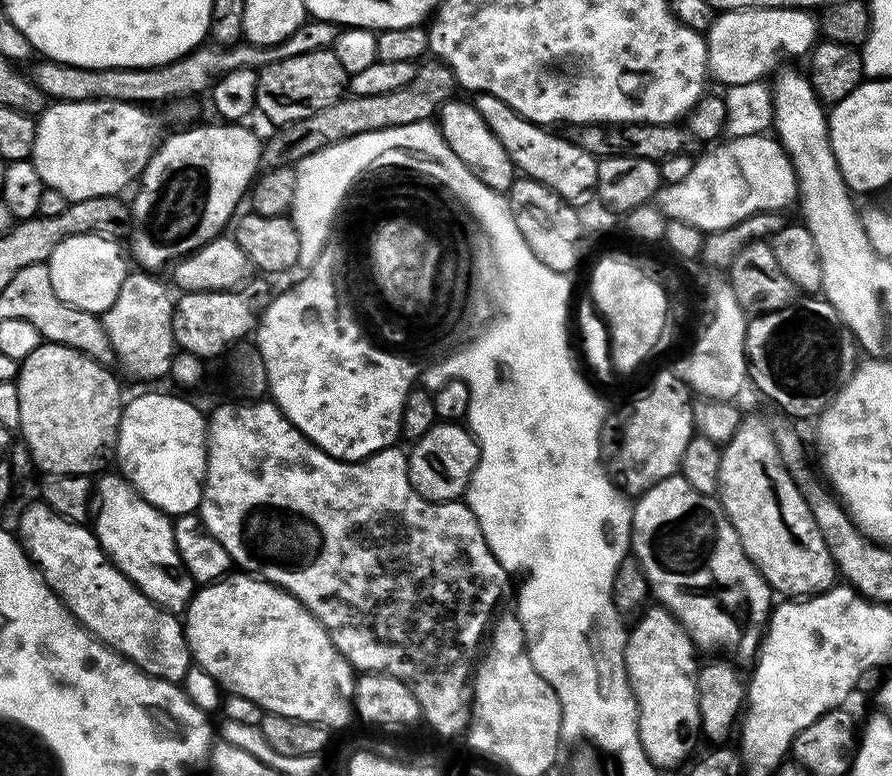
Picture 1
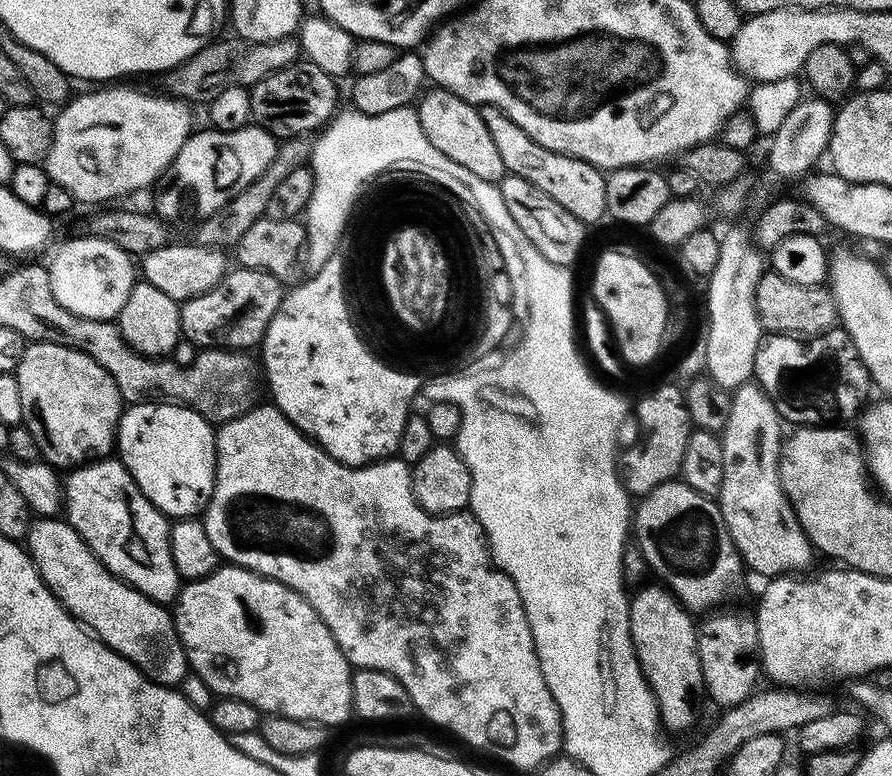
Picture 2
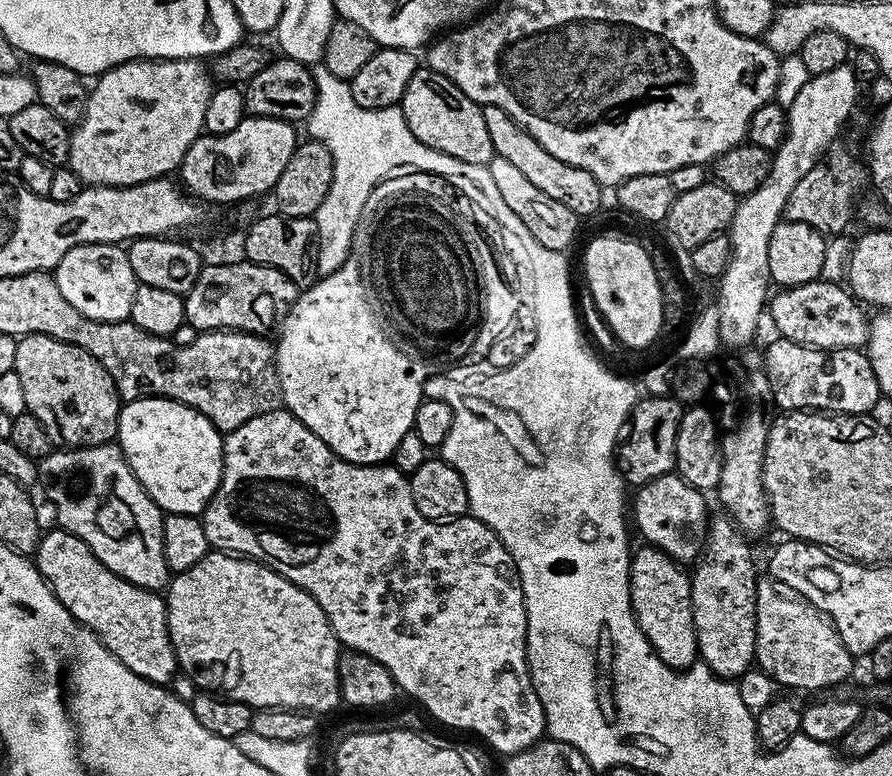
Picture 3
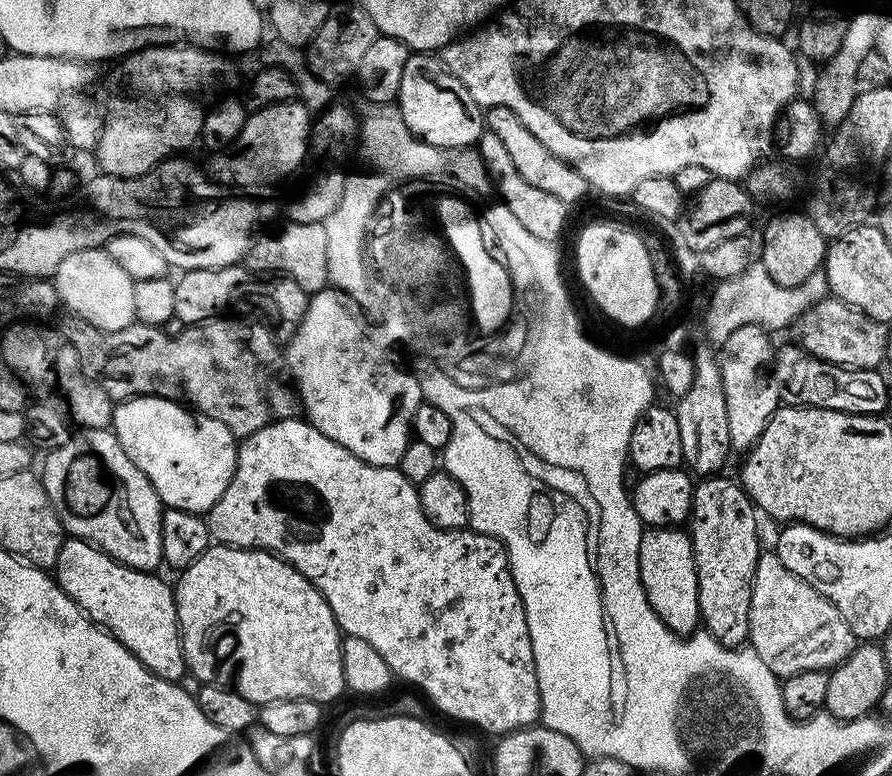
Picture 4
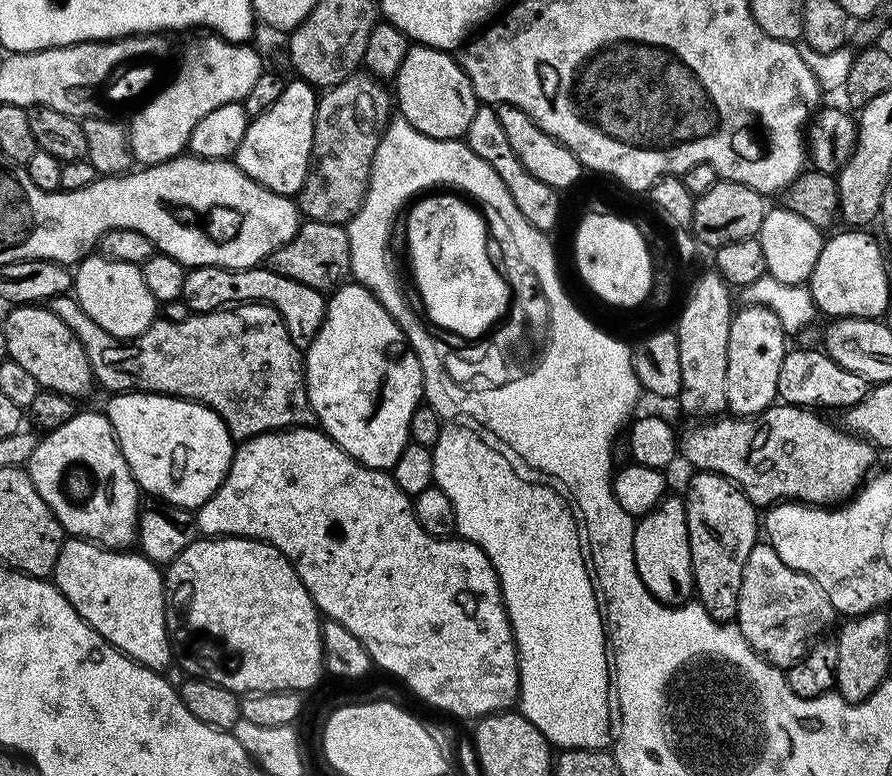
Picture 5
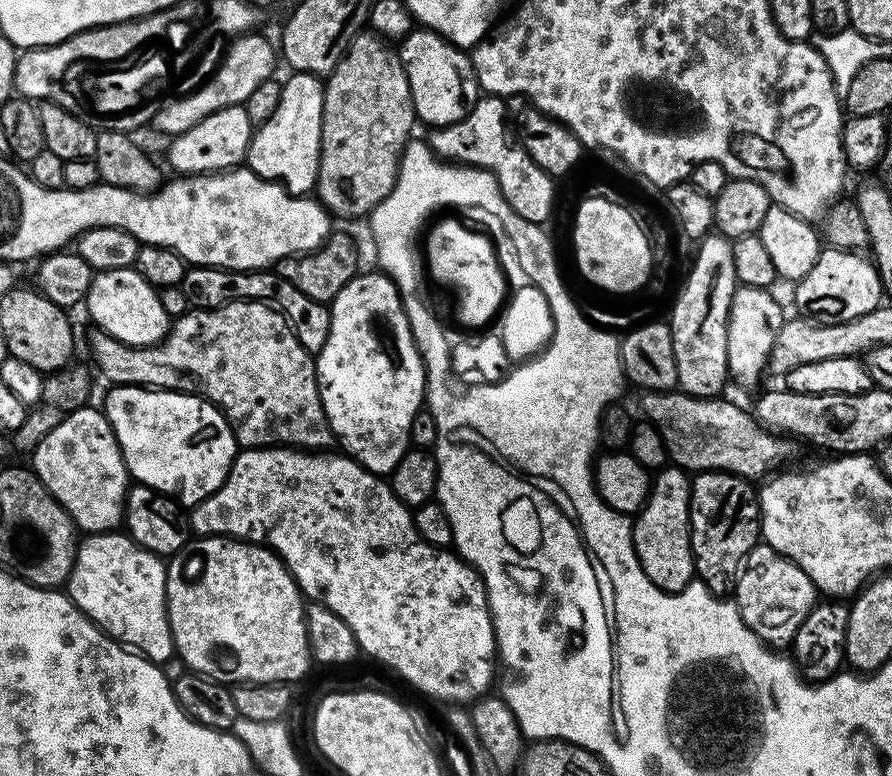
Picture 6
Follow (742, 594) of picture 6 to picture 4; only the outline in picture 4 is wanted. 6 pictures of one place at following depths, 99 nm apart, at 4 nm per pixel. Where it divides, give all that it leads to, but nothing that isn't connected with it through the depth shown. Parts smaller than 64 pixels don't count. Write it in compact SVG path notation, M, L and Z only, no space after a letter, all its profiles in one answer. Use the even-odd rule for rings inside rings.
M764 550L756 560L754 578L750 586L750 622L747 643L777 678L783 678L803 672L831 670L850 655L858 641L844 615L823 594L802 578L798 578L798 574L790 574L790 570L782 566L775 551Z

